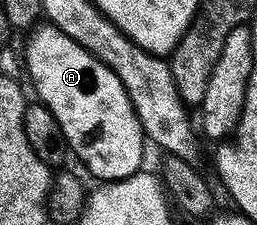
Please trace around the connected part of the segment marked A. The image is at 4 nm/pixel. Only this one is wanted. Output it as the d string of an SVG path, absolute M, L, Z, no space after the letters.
M40 23L27 34L28 46L22 49L23 68L26 77L32 80L39 100L52 112L54 119L58 119L58 127L62 127L62 135L66 135L69 150L77 157L100 183L110 181L125 181L128 177L137 176L141 171L140 164L144 161L144 145L146 138L144 129L140 125L138 115L126 95L126 87L90 51L86 51L70 35L58 31L58 27L47 23Z

